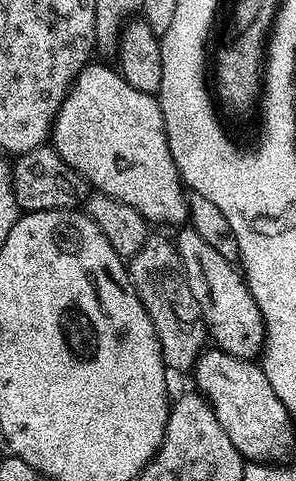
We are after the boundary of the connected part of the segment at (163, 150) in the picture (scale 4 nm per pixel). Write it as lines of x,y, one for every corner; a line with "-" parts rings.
89,62
76,76
66,98
52,123
51,147
97,192
104,192
126,206
134,206
149,225
176,224
188,219
186,185
180,179
180,171
170,154
170,146
164,129
160,101
153,93
134,90
130,82
120,76
115,67

